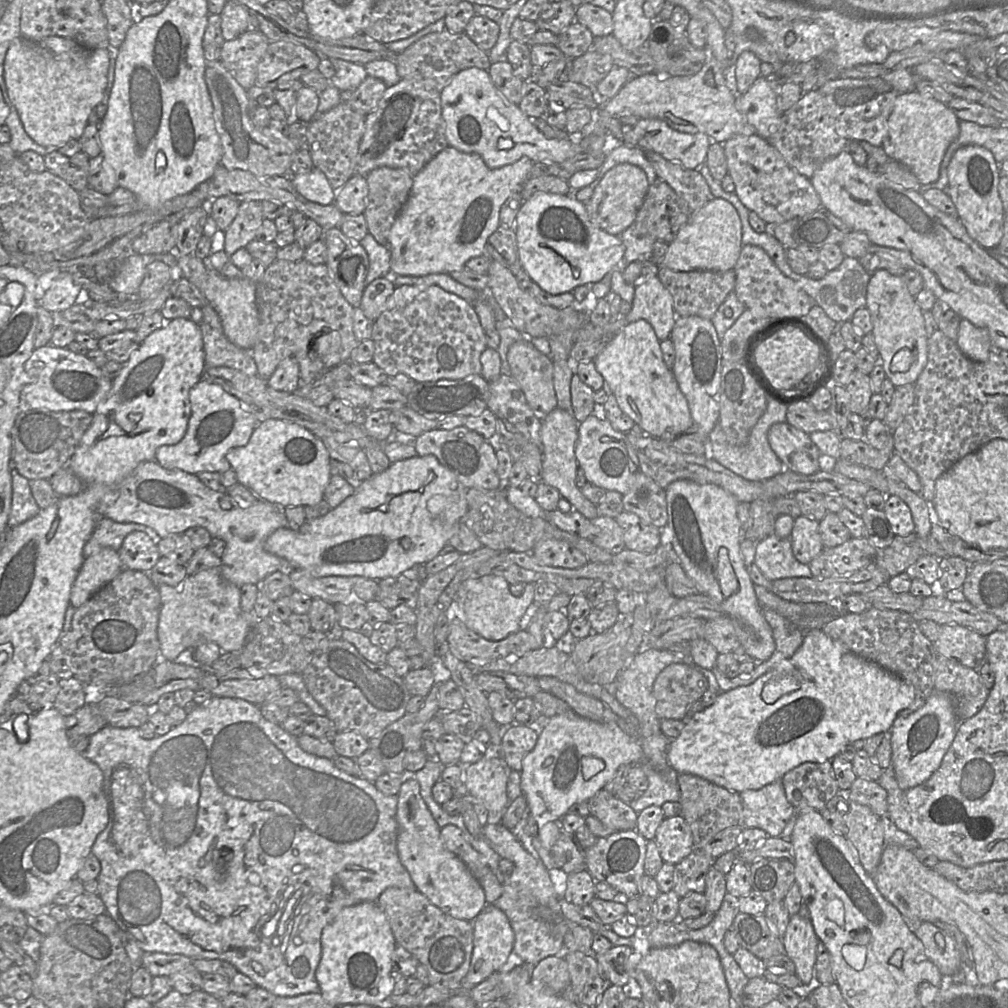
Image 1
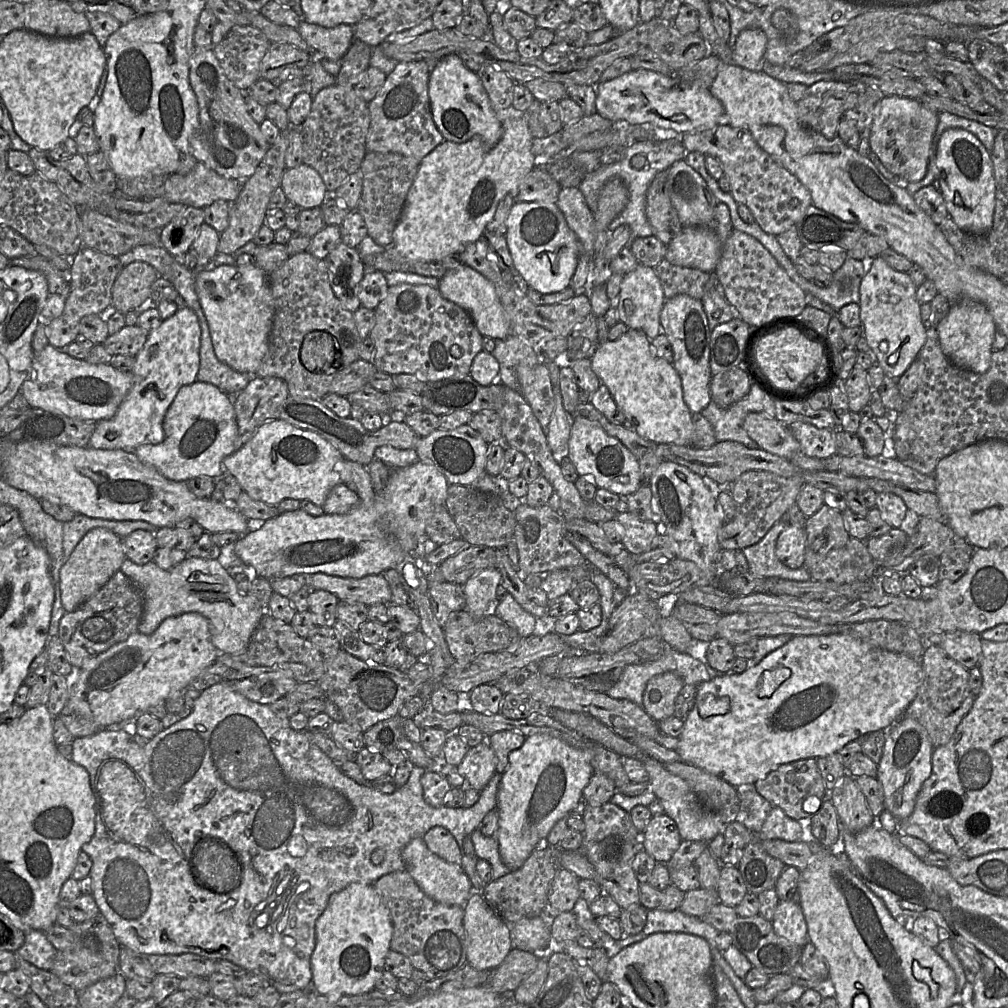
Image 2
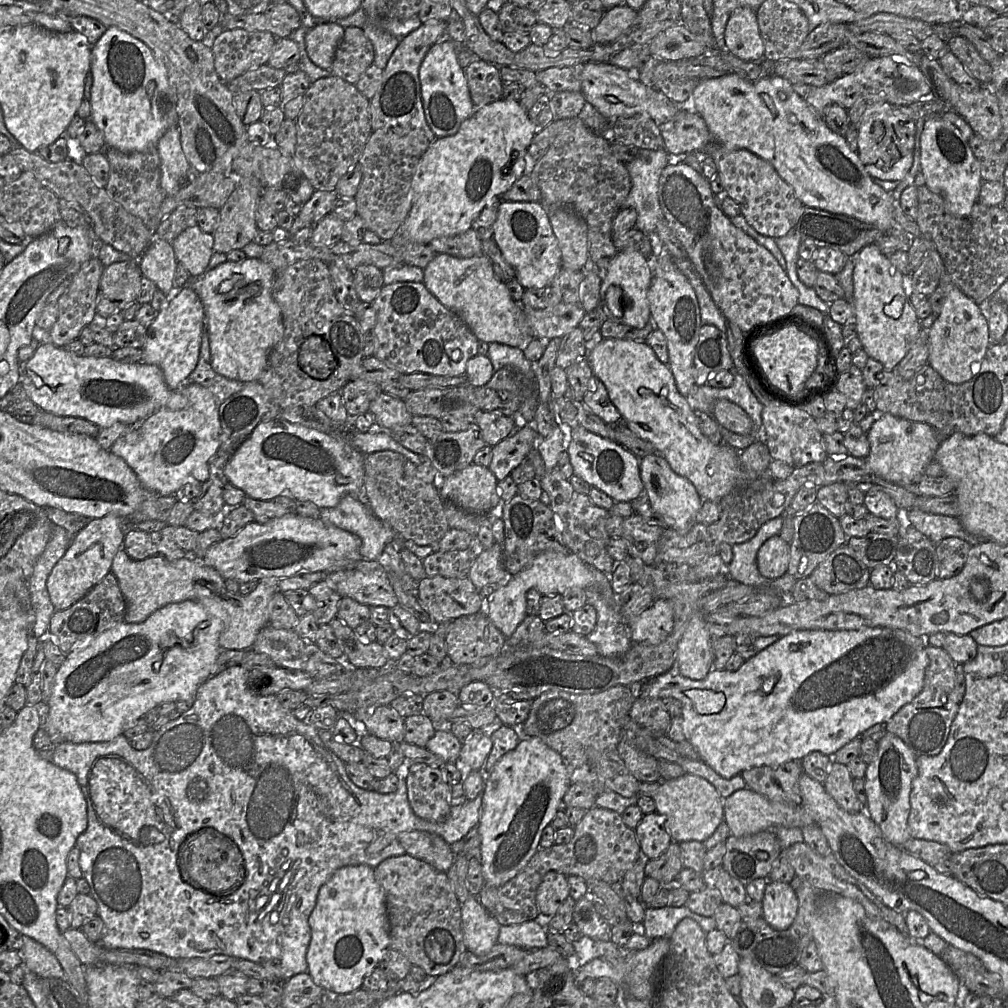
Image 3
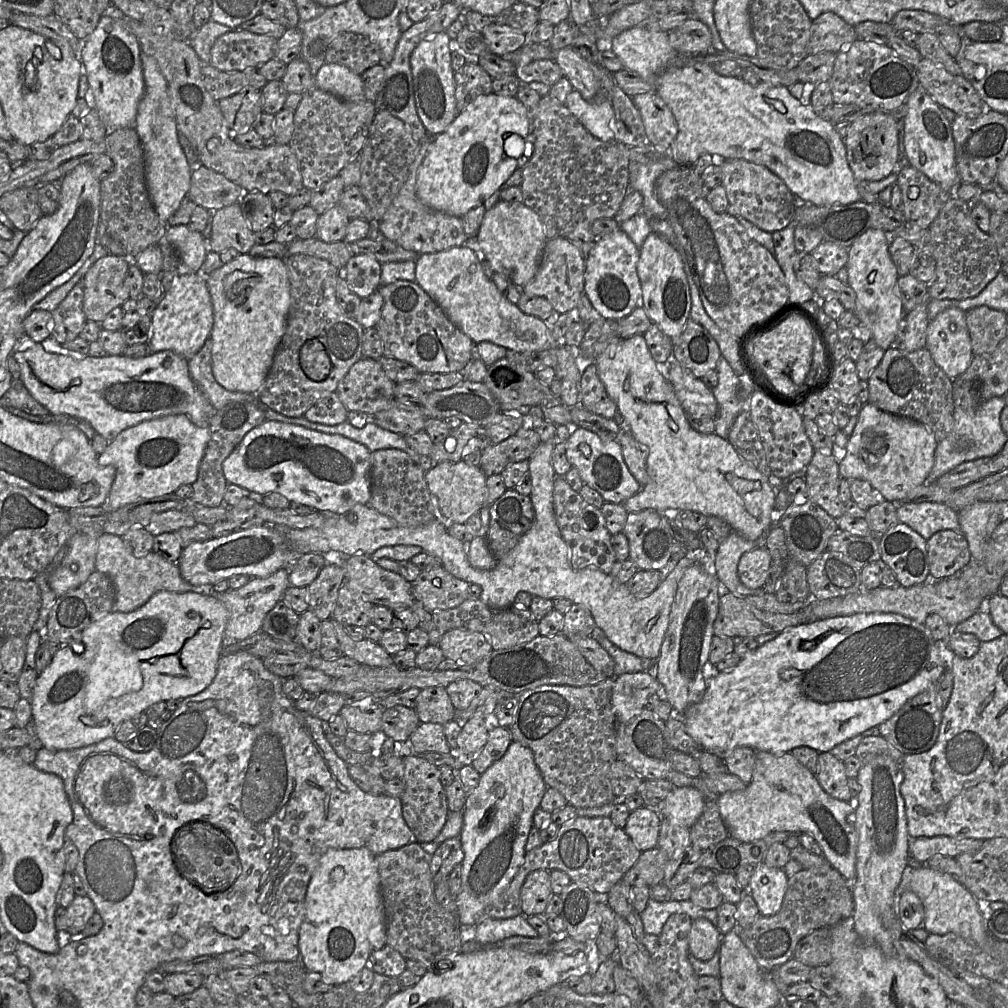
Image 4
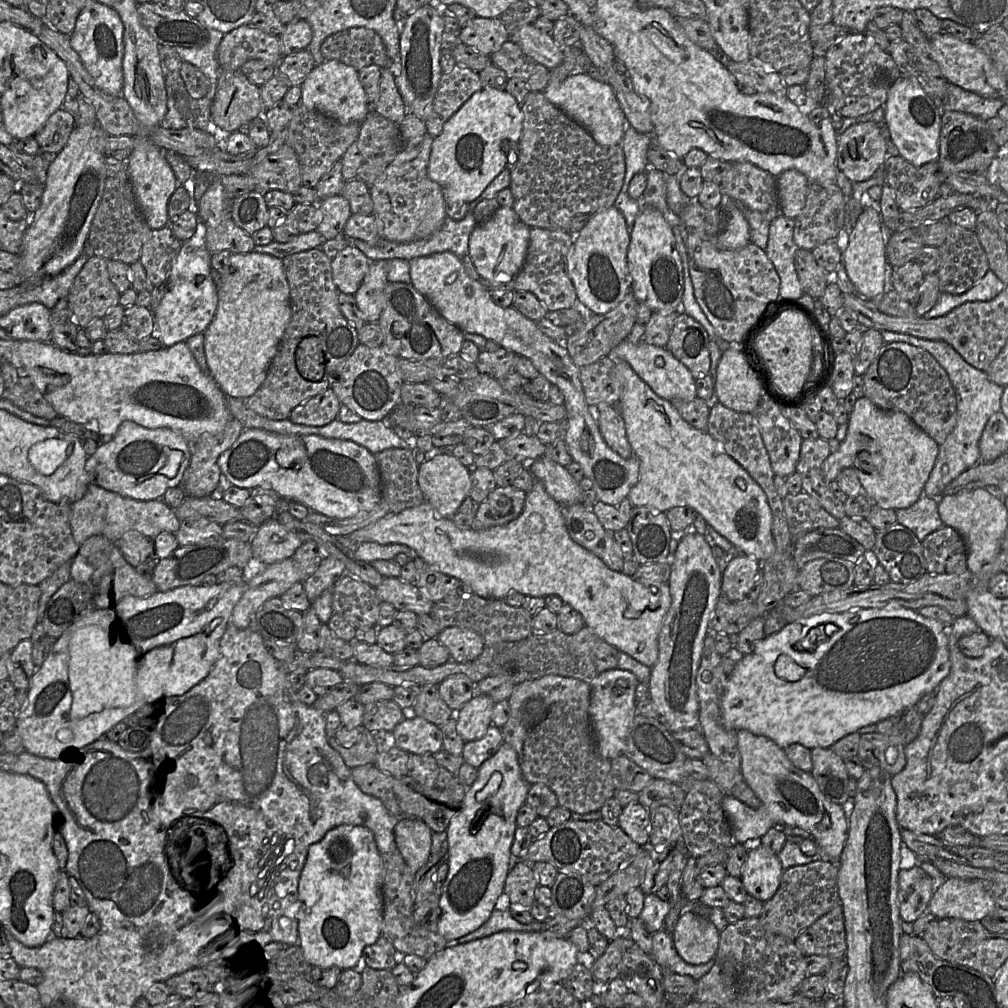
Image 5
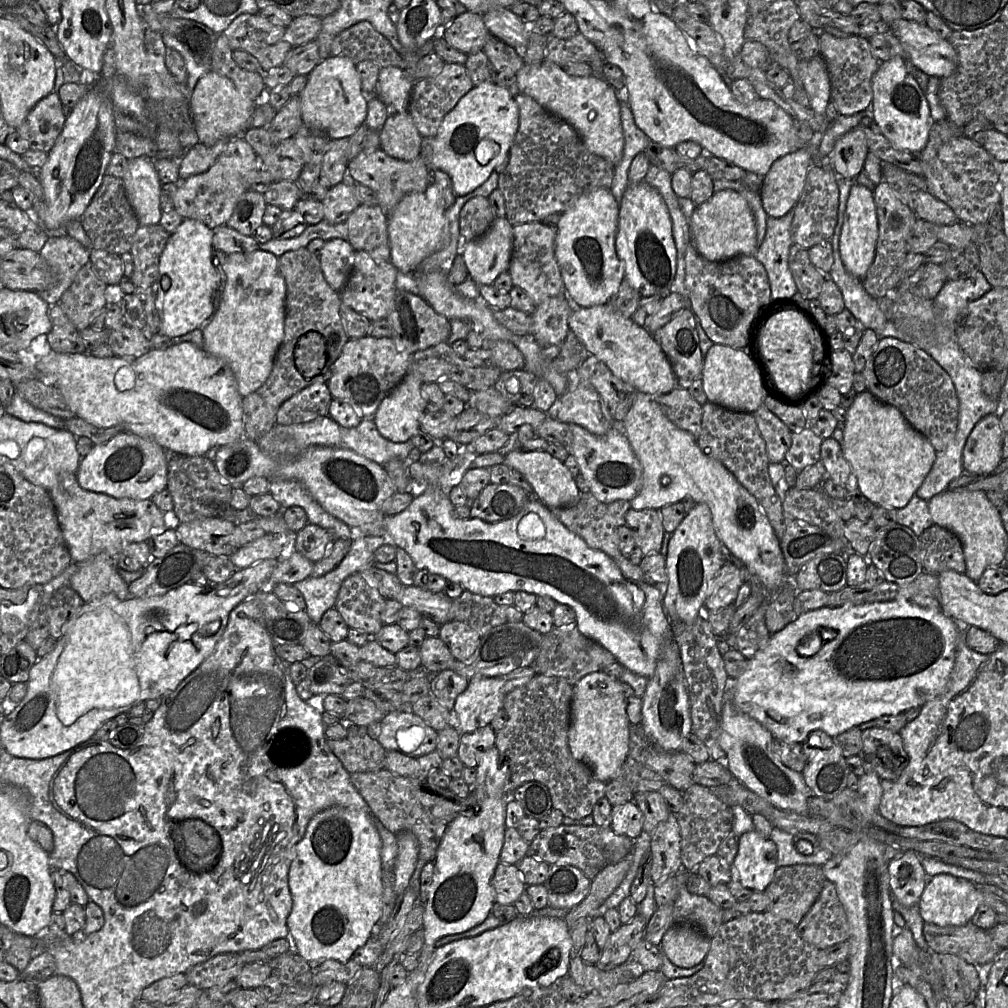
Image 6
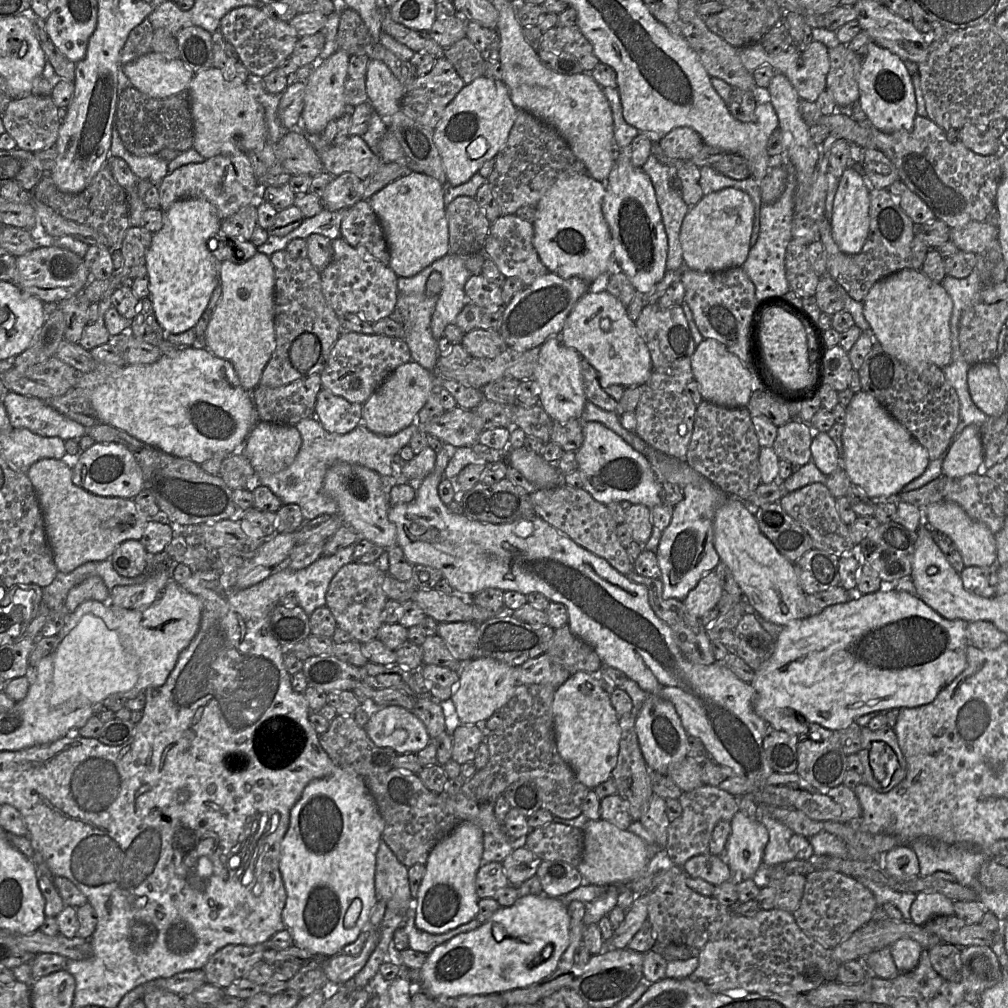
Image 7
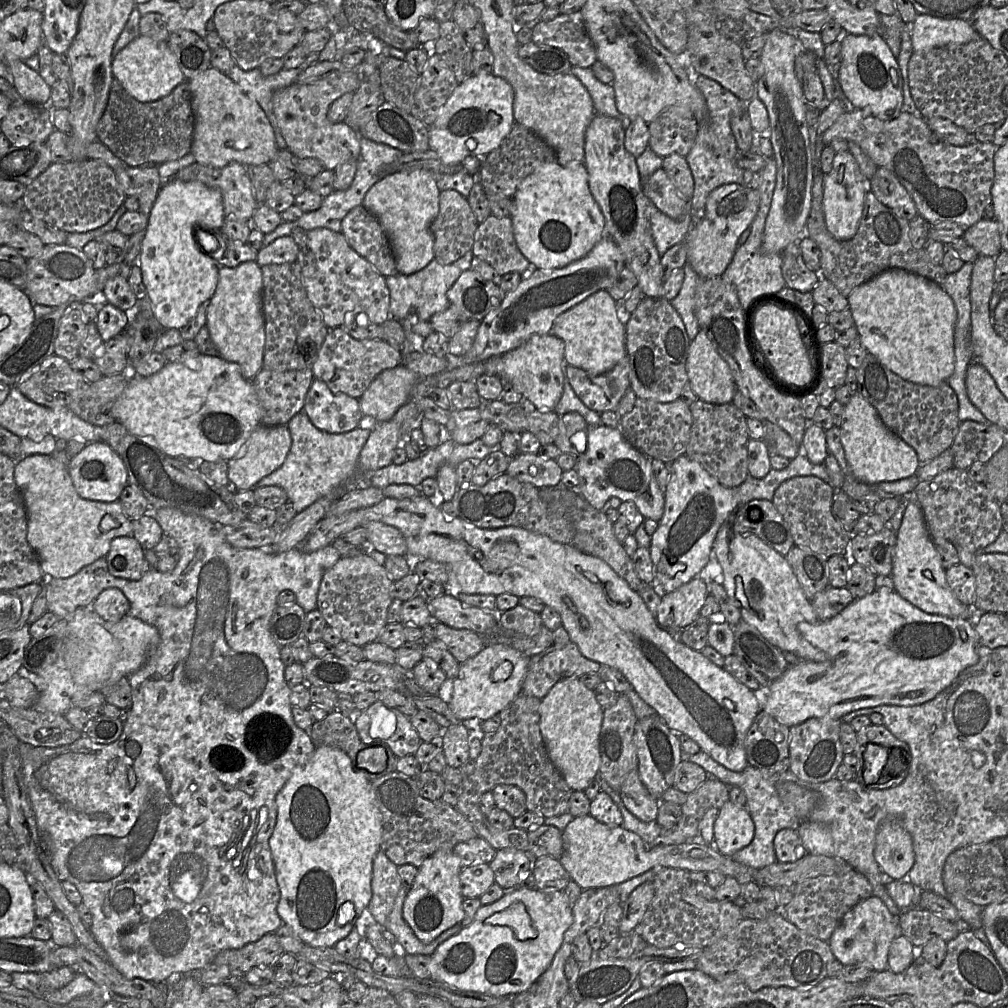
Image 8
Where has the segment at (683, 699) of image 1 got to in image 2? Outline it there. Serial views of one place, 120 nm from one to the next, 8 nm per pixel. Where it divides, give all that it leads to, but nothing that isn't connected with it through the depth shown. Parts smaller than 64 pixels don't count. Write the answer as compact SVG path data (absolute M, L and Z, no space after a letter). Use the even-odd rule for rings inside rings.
M664 672L652 677L643 694L642 708L656 722L674 716L675 700L685 683L674 672Z

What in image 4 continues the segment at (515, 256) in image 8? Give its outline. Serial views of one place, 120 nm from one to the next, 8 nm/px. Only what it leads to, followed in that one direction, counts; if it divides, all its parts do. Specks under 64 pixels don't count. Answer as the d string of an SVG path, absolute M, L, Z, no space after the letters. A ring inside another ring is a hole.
M567 238L548 239L534 278L521 289L527 295L546 298L558 314L569 312L578 305L584 292L585 258L580 250Z

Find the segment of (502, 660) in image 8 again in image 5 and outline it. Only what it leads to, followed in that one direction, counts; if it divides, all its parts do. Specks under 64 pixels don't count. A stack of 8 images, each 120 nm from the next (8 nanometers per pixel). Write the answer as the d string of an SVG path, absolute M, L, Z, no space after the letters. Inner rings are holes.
M477 693L455 712L457 732L464 742L481 739L492 725L495 703L487 695Z

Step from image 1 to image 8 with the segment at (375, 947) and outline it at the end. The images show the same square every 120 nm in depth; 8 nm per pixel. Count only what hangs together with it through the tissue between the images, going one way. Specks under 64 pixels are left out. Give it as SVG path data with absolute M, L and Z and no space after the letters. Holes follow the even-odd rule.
M331 746L316 747L308 760L298 767L275 797L277 806L277 820L273 833L269 839L276 881L279 888L279 901L277 913L283 924L291 927L297 937L306 945L311 947L333 947L338 941L344 939L351 932L357 919L363 910L368 906L371 896L371 880L373 872L373 862L375 855L380 850L382 838L382 814L379 808L376 792L372 783L367 779L363 769L354 766L349 756L341 749ZM345 902L352 902L355 906L355 917L343 926L338 924L338 916L342 905Z

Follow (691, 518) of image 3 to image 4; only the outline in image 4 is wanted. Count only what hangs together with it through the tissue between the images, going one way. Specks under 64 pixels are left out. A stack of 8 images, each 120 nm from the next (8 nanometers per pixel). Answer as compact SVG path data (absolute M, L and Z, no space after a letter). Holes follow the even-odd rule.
M620 414L614 418L620 425L616 441L620 444L623 459L635 479L640 483L641 488L648 482L647 473L647 447L640 444L632 435L628 425L621 418Z

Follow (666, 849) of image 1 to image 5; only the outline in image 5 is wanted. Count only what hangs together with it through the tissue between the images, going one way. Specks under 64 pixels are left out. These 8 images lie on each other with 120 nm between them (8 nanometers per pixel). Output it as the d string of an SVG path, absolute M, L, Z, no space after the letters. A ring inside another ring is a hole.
M639 803L623 807L618 819L618 827L640 847L649 846L650 813L648 808Z

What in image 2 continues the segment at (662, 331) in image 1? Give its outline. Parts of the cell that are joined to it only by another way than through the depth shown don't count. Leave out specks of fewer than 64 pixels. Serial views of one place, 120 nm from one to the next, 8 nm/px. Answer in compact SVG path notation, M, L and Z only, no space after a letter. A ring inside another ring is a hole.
M642 264L624 275L618 297L619 319L630 329L642 330L650 340L662 333L660 313L666 301L664 291L654 269Z

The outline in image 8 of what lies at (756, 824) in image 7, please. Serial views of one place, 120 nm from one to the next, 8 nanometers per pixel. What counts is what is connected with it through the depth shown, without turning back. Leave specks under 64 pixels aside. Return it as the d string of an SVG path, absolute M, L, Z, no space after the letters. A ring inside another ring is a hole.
M729 800L719 809L713 845L721 854L732 857L751 843L754 834L755 825L746 807Z

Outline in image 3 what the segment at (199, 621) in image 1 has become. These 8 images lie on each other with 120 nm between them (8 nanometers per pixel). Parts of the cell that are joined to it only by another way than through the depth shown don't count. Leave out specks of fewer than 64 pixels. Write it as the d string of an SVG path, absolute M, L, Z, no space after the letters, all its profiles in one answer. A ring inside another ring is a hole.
M123 547L115 554L111 573L118 580L126 601L124 621L144 622L156 610L185 600L202 604L209 613L224 621L224 629L219 638L222 650L249 650L259 631L269 622L270 602L277 591L278 580L260 580L257 587L247 595L232 593L226 589L225 580L212 567L192 554L177 560L167 560L152 555L144 560L134 560Z

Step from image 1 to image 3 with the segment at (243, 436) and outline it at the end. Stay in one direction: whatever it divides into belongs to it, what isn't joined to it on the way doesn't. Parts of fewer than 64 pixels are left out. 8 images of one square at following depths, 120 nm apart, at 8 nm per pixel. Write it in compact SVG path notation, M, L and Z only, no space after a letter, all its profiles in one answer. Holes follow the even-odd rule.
M196 383L183 384L179 390L189 401L187 408L158 410L119 437L109 449L125 460L146 489L163 496L174 495L188 480L205 482L209 460L220 444L220 404L211 391Z

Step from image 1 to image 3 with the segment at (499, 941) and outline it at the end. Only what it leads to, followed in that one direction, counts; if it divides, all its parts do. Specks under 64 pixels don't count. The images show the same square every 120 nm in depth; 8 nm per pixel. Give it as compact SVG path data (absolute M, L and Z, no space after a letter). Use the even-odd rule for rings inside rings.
M469 894L461 905L461 923L466 949L475 955L487 954L498 943L500 924L481 905L476 895Z

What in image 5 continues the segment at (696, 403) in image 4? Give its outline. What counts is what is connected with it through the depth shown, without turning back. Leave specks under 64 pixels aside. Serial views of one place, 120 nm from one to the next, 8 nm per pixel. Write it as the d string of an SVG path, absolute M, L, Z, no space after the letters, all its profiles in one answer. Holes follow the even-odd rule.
M625 339L608 355L615 360L626 361L638 376L662 399L691 401L697 397L695 378L689 369L679 362L666 347L658 347L641 341L637 344Z

